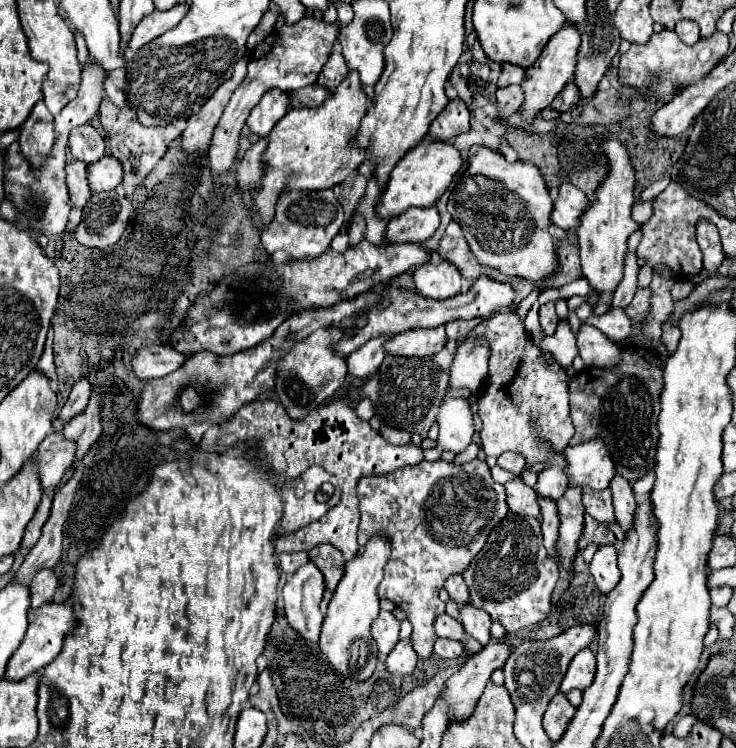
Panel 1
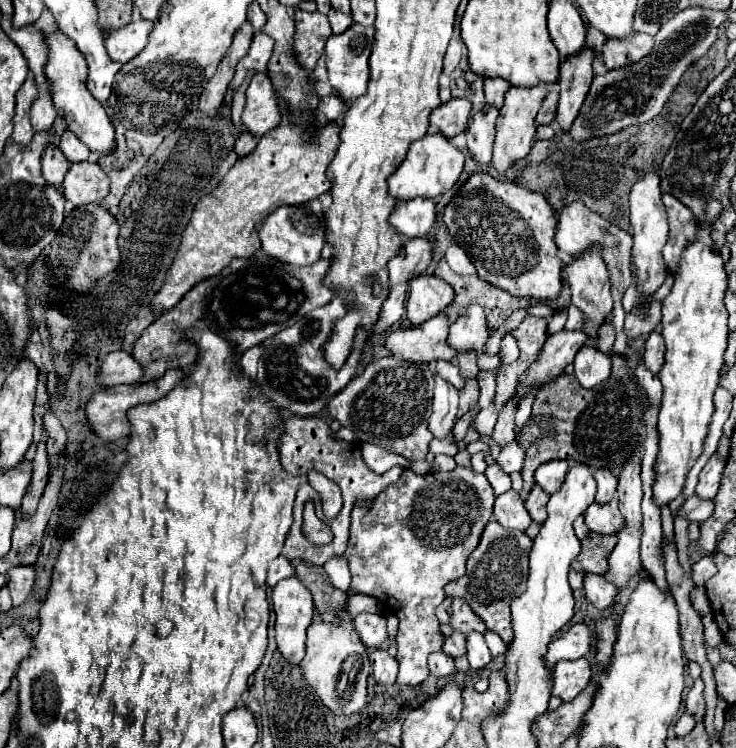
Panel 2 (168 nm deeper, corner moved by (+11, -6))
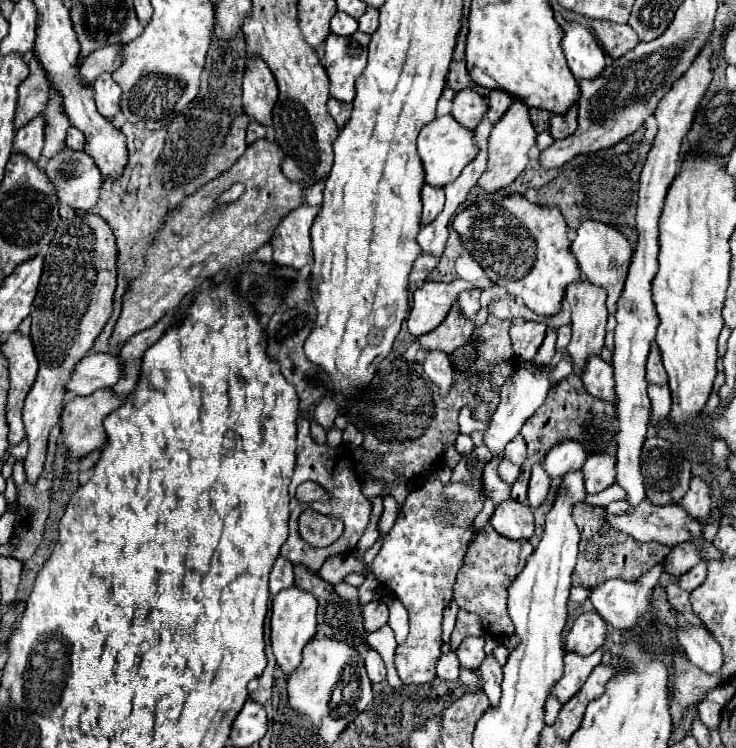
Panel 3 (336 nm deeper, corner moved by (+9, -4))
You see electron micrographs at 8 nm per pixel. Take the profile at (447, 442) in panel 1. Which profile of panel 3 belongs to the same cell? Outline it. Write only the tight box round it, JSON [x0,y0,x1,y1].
[424,351,454,397]

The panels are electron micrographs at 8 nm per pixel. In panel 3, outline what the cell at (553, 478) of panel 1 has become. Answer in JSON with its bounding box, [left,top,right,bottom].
[542,441,586,481]

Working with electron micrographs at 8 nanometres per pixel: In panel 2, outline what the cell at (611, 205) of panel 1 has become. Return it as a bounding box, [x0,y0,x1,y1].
[566,249,612,339]

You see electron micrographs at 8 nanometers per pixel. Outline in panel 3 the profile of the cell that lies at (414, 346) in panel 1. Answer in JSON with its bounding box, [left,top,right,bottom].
[416,305,474,355]

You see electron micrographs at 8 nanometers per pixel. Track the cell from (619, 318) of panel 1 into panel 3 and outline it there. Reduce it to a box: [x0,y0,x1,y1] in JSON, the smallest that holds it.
[484,365,552,457]

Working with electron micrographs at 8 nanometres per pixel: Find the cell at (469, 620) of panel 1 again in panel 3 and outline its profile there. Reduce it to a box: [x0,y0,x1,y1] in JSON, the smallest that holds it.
[478,653,502,707]

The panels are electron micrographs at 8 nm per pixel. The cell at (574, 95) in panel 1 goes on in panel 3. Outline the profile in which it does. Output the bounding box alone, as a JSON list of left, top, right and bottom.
[530,107,550,133]

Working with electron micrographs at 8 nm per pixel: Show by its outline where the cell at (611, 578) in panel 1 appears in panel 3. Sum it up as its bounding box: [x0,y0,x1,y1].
[590,563,664,629]

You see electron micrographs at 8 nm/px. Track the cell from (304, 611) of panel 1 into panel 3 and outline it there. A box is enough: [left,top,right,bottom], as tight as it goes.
[270,587,316,673]

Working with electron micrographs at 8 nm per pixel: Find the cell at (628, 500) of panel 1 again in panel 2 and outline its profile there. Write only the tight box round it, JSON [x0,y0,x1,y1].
[594,469,618,501]

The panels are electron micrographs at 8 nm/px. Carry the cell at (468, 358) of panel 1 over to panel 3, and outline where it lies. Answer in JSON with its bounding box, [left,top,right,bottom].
[458,289,480,317]

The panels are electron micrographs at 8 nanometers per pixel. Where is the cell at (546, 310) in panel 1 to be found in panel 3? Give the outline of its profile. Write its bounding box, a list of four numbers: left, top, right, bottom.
[510,321,546,361]

